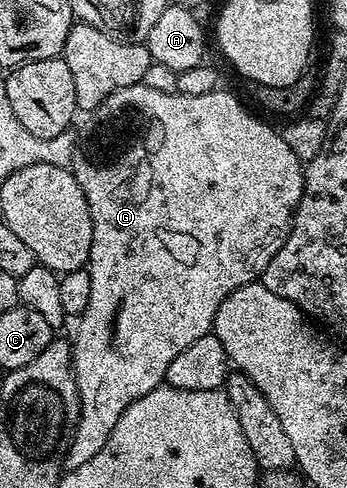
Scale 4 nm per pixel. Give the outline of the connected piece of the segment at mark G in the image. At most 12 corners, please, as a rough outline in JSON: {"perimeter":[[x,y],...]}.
{"perimeter":[[143,82],[93,217],[68,468],[283,248],[305,163]]}

